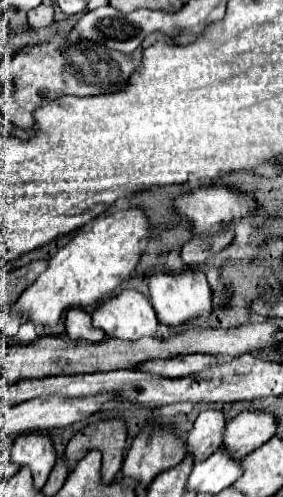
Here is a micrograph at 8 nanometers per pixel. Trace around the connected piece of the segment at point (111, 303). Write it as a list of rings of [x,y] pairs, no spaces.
[[[123,290],[105,300],[93,312],[93,324],[107,336],[123,340],[139,340],[141,336],[157,336],[159,320],[151,302],[137,290]]]

